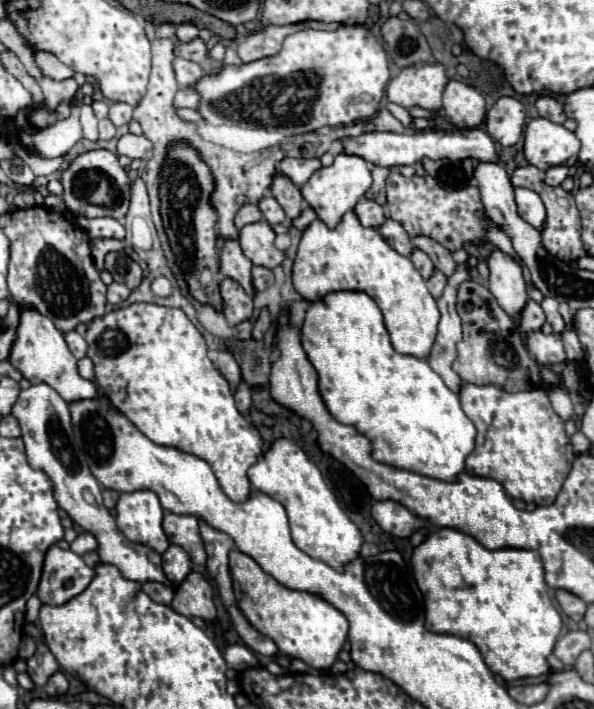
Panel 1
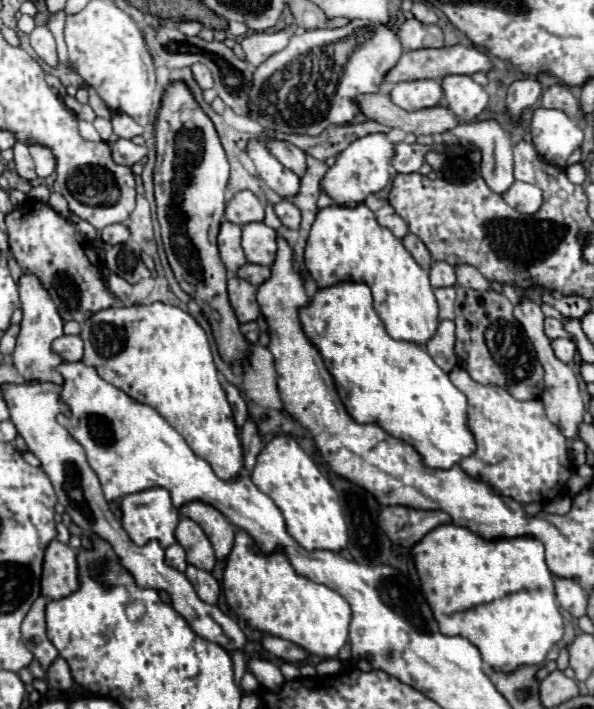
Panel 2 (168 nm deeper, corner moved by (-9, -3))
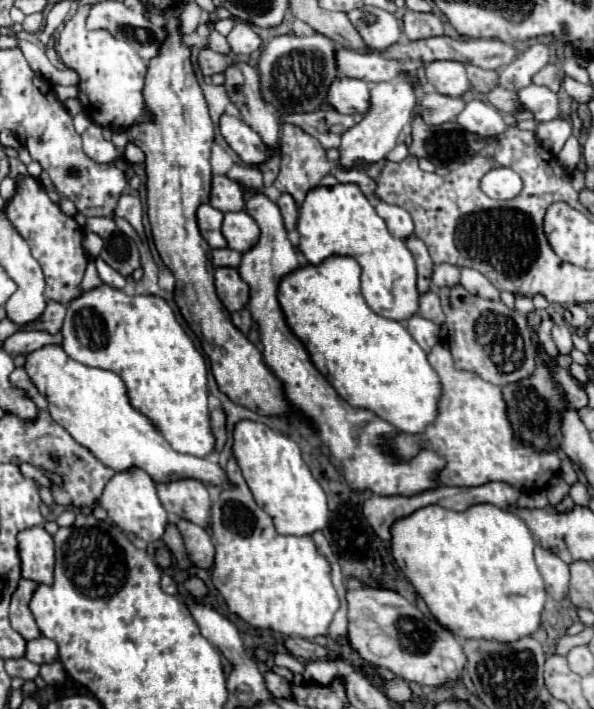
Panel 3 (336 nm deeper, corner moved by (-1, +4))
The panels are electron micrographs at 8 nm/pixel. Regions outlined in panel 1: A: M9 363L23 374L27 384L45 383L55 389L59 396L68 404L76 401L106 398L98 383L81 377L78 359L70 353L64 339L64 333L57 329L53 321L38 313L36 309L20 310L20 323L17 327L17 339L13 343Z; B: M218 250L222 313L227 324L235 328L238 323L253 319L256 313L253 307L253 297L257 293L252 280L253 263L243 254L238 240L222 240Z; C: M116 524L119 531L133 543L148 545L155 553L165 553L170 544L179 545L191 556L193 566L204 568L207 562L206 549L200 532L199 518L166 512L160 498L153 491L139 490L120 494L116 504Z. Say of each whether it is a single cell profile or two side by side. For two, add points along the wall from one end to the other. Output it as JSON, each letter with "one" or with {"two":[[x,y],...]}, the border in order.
{"A":"one","B":{"two":[[221,277],[232,278],[252,298]]},"C":{"two":[[165,511],[161,519],[161,525],[170,543]]}}

